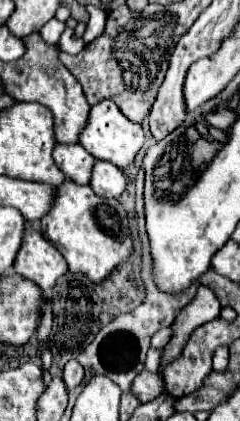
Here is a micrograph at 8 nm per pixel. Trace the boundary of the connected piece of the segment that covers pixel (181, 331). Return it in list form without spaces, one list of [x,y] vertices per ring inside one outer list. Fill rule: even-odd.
[[[200,286],[200,290],[196,292],[196,298],[180,312],[178,320],[172,324],[174,336],[168,342],[166,352],[162,356],[162,368],[168,362],[172,362],[174,356],[178,356],[178,352],[182,352],[182,344],[186,344],[186,340],[194,328],[198,328],[218,316],[220,316],[220,302],[218,302],[216,294],[210,288]]]

